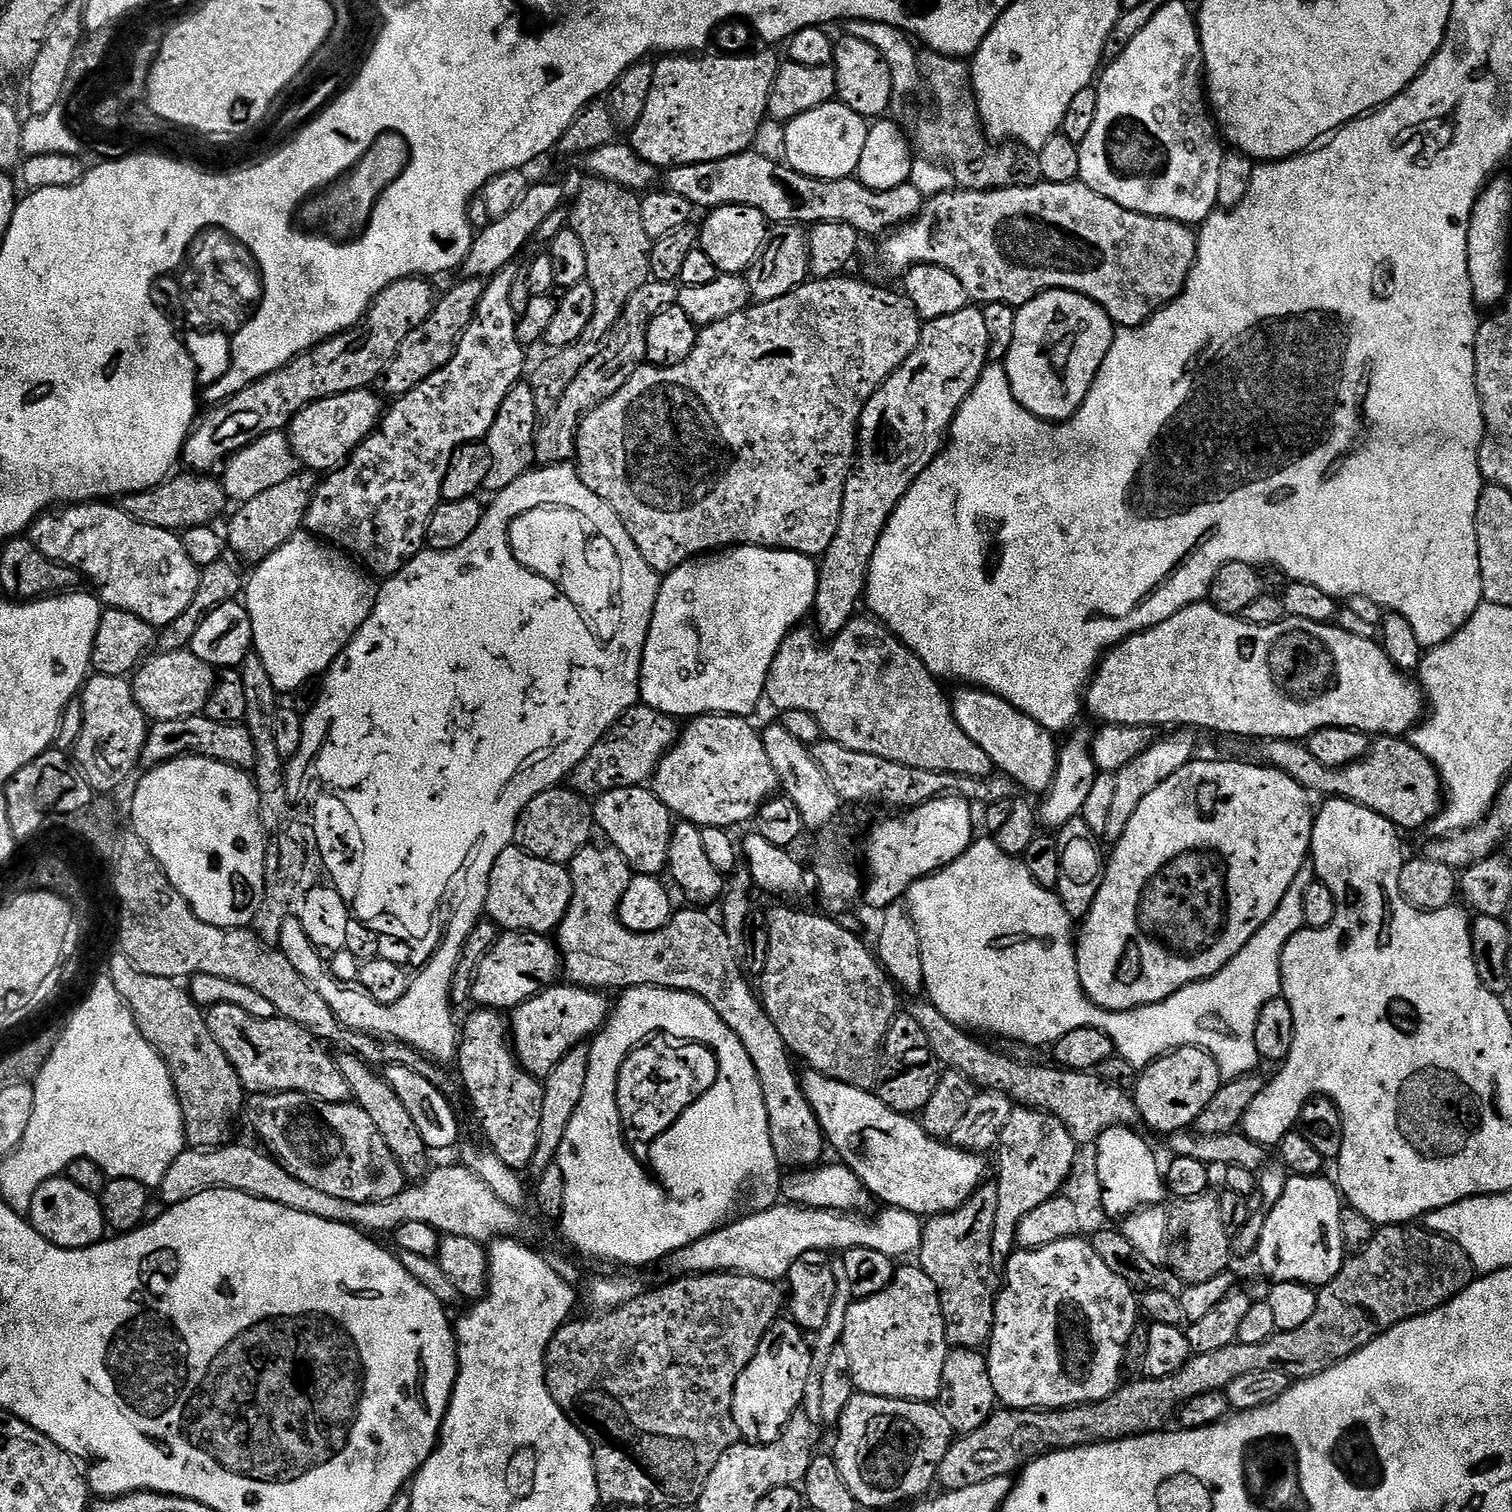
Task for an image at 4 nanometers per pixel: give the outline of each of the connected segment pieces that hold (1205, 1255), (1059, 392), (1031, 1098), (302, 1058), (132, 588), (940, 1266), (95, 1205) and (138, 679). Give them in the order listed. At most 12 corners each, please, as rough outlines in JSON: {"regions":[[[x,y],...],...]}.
{"regions":[[[1219,1195],[1170,1208],[1184,1243],[1180,1276],[1210,1282],[1229,1271],[1230,1228]],[[1065,288],[1019,305],[1002,362],[1039,420],[1069,420],[1112,345]],[[927,999],[906,1015],[977,1089],[1049,1112],[1077,1145],[1141,1123],[1092,1072],[1003,1056]],[[213,1004],[206,1019],[249,1093],[347,1103],[307,1030]],[[115,503],[41,512],[30,539],[108,608],[165,628],[201,569]],[[998,1190],[924,1224],[940,1304],[989,1300]],[[64,1174],[38,1186],[26,1216],[59,1248],[106,1236],[98,1197]],[[189,649],[157,653],[134,676],[152,722],[199,715],[215,669]]]}

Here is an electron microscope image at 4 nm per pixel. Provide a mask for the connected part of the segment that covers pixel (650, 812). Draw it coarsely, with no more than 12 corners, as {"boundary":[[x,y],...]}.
{"boundary":[[651,787],[595,797],[594,824],[633,873],[659,877],[674,827]]}

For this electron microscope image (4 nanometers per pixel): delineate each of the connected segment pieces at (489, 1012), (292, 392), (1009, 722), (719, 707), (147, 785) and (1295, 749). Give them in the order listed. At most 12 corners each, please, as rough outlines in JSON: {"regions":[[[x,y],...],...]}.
{"regions":[[[499,1011],[463,1021],[458,1065],[506,1166],[531,1167],[545,1087]],[[394,282],[355,328],[217,403],[183,467],[219,469],[308,404],[375,385],[437,293]],[[979,686],[951,697],[966,738],[1021,789],[1047,792],[1053,733]],[[749,544],[661,579],[640,699],[751,717],[813,611],[811,556]],[[205,756],[149,768],[131,831],[202,922],[264,898],[253,777]],[[1403,737],[1327,768],[1269,740],[1269,767],[1305,790],[1366,806],[1404,832],[1443,807],[1436,765]]]}

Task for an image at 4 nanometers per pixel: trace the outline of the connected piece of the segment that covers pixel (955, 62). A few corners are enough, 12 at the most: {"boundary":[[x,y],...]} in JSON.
{"boundary":[[919,53],[936,113],[914,148],[961,189],[1029,188],[1039,158],[984,137],[972,69]]}

